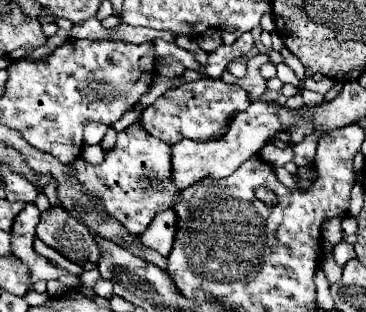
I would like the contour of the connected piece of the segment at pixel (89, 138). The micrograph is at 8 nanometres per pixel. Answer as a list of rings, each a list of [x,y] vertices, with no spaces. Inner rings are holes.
[[[88,122],[86,128],[84,128],[83,141],[84,145],[96,145],[100,144],[100,140],[104,138],[106,134],[106,126],[102,124],[96,124],[96,122]]]

